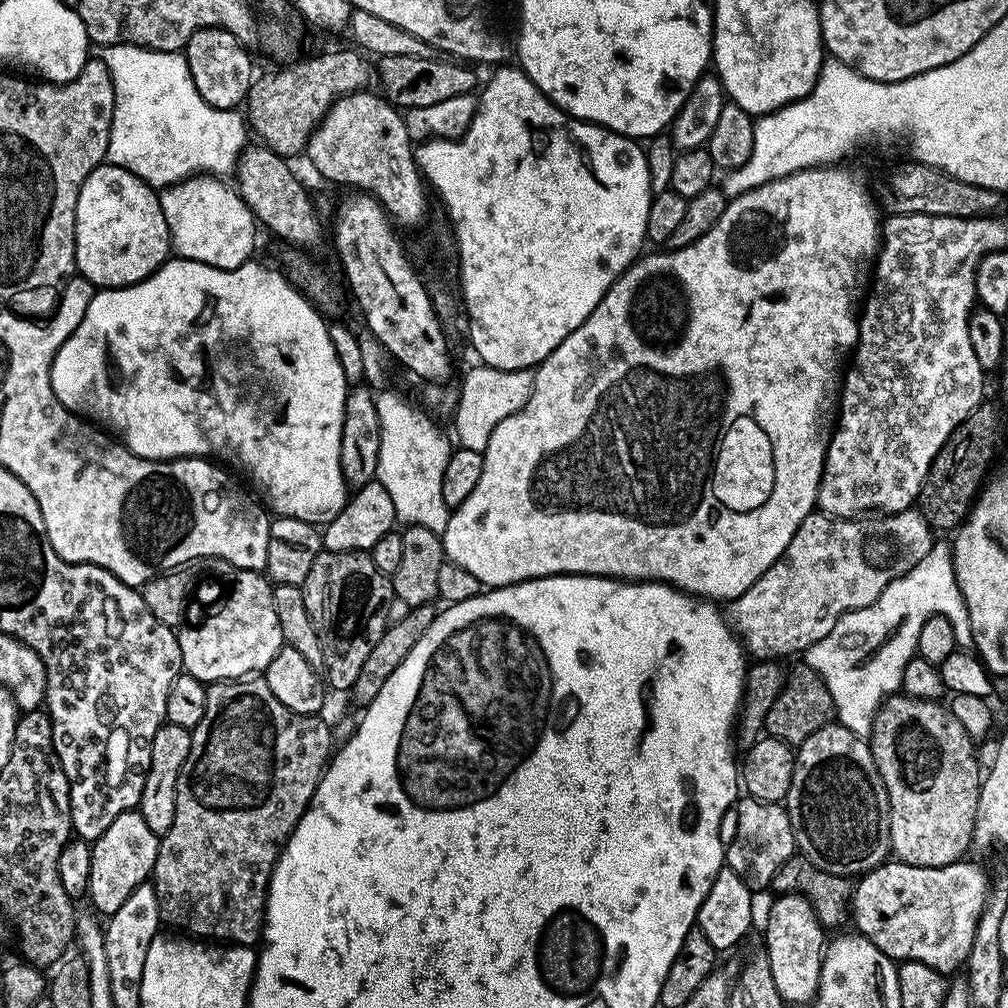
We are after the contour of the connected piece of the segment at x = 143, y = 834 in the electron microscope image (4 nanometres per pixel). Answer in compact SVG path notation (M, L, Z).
M139 810L118 814L118 818L110 822L106 834L99 836L91 845L90 878L86 893L87 899L92 899L91 907L101 917L114 915L128 895L151 877L159 849L160 837L150 830L150 826L146 826L146 818L142 818Z

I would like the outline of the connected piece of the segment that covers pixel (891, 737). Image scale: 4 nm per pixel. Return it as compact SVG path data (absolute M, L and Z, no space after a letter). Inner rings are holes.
M893 694L880 705L880 710L876 713L876 719L872 722L870 747L874 762L880 771L882 782L886 786L886 794L888 795L888 843L891 855L897 861L922 866L923 868L937 868L954 863L955 860L961 859L967 853L964 851L969 851L972 848L972 831L976 821L980 785L982 783L982 764L980 768L979 762L976 761L976 752L972 749L972 746L974 746L974 740L968 736L962 723L954 718L954 714L943 703L934 700L920 700L917 696Z

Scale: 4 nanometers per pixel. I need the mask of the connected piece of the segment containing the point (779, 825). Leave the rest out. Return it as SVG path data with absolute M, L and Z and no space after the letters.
M740 798L734 805L734 816L735 812L736 833L733 834L732 841L727 841L724 850L726 866L734 870L738 878L742 878L746 887L753 890L767 889L783 864L798 852L787 807L783 803L771 804Z

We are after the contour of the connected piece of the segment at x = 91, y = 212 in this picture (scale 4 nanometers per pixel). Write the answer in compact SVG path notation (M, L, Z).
M103 163L95 168L82 182L76 207L76 266L79 275L84 276L95 286L105 288L127 288L152 275L158 267L158 260L152 256L132 257L124 240L140 244L148 232L142 225L123 224L120 221L120 204L157 203L155 191L134 174L117 164Z

